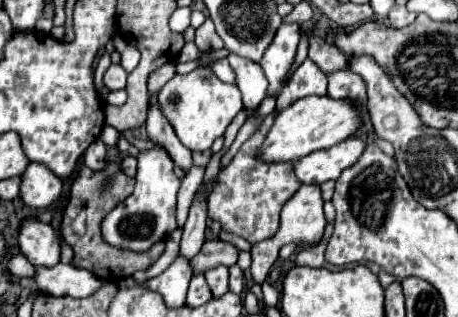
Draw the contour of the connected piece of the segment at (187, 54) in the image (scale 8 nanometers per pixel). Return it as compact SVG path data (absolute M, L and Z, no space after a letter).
M185 43L185 47L181 49L181 53L179 53L179 57L177 57L177 61L181 61L181 63L185 63L185 61L193 61L193 59L197 59L199 57L199 49L197 49L197 45L195 43Z

